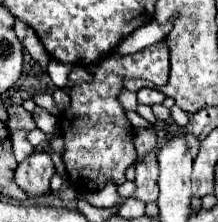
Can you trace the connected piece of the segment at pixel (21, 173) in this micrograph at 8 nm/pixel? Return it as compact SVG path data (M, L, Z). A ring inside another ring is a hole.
M34 150L24 162L18 164L16 168L16 184L26 190L28 196L44 194L50 190L50 178L54 176L54 162L48 152L44 150Z

